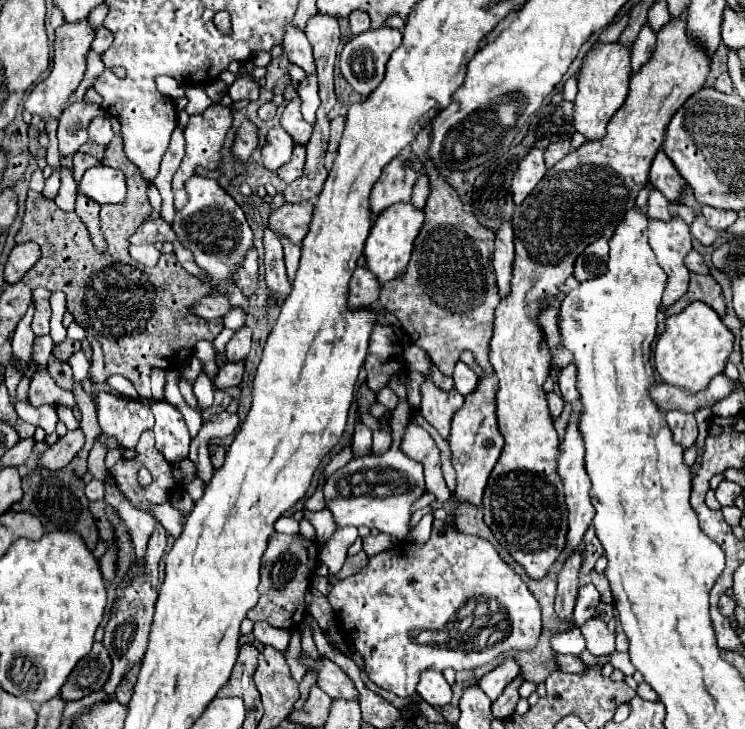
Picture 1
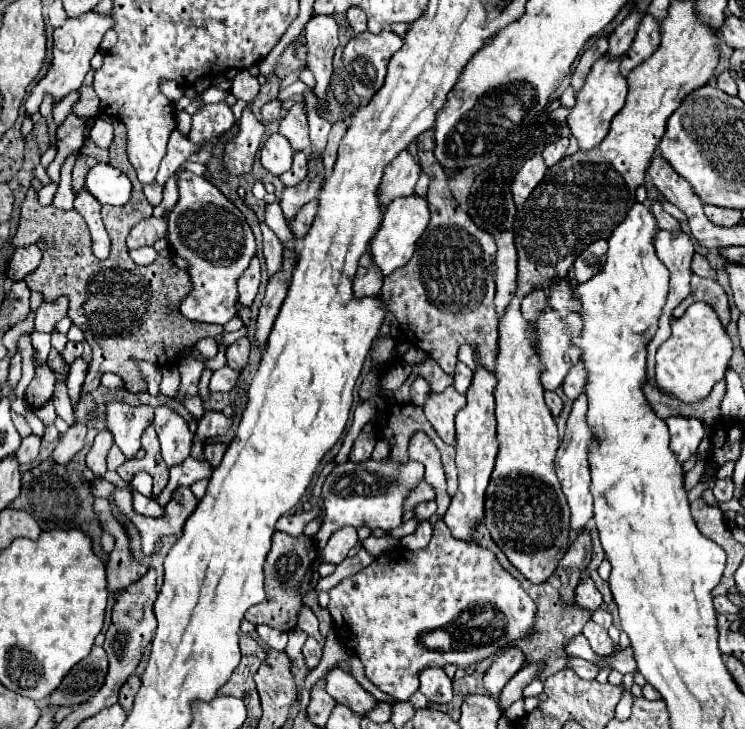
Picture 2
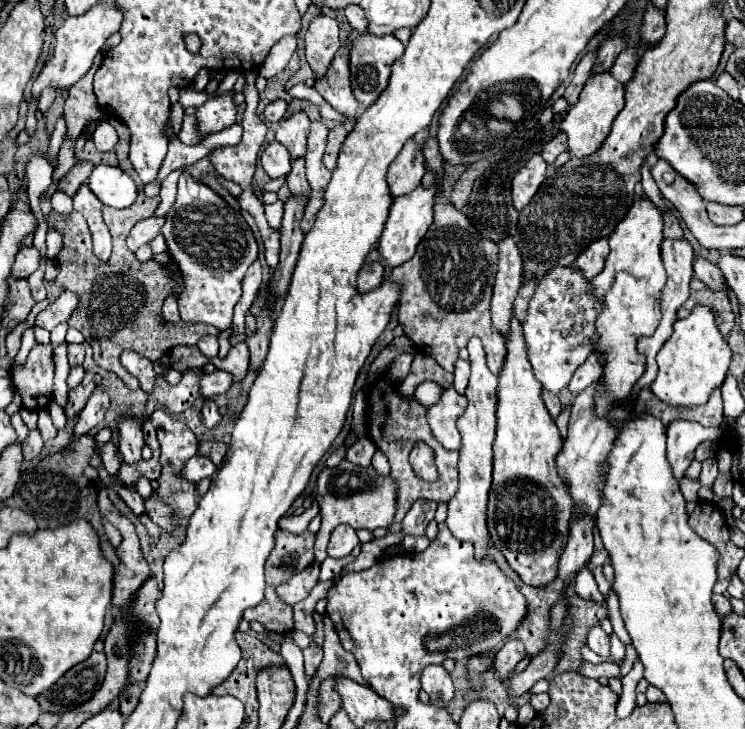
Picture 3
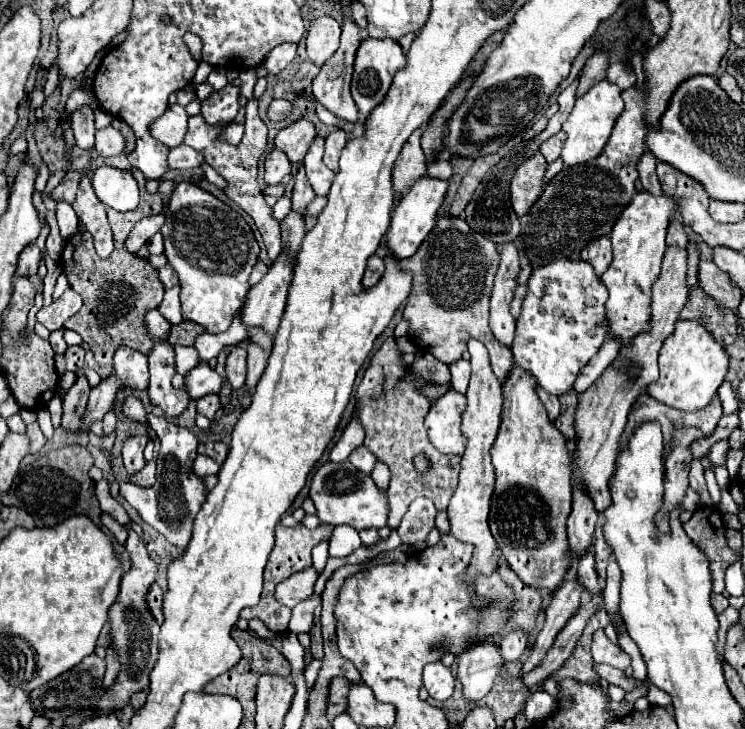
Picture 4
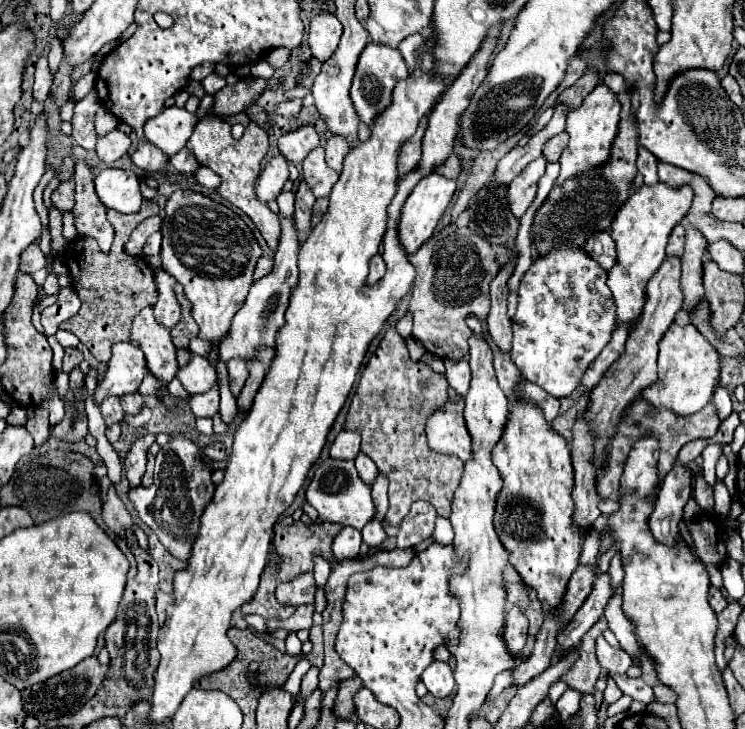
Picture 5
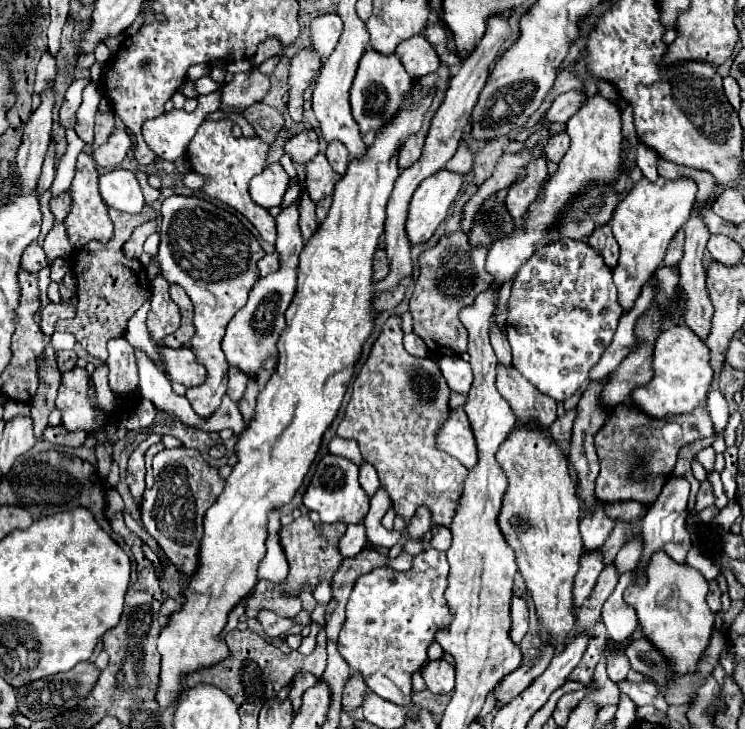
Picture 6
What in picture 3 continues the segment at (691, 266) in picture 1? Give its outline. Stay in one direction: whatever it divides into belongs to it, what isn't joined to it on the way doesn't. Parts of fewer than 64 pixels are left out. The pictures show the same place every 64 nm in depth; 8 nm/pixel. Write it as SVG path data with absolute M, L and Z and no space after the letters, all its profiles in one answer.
M698 256L694 260L694 276L698 280L702 280L704 284L710 284L710 288L726 288L726 282L724 282L720 268L714 266L712 262L708 262L706 258Z

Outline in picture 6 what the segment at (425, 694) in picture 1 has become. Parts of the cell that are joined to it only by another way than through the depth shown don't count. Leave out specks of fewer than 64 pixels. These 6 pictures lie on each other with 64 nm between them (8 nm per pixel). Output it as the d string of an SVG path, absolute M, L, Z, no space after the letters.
M446 660L428 662L422 670L422 678L432 694L448 694L454 690L454 666Z

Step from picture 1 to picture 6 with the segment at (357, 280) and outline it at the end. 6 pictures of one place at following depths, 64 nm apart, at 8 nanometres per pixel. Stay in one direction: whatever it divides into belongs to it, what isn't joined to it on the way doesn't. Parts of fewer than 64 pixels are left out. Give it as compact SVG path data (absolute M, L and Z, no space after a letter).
M376 250L372 268L374 268L374 274L372 274L372 280L374 280L374 282L386 278L386 274L388 274L390 268L388 268L388 260L386 260L386 252L384 252L384 250Z

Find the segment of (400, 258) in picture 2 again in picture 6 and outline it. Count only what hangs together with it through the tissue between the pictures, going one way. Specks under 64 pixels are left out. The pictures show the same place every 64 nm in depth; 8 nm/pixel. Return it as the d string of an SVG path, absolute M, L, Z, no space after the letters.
M440 170L426 178L414 192L406 218L406 236L412 246L428 242L438 224L446 218L462 188L464 176Z

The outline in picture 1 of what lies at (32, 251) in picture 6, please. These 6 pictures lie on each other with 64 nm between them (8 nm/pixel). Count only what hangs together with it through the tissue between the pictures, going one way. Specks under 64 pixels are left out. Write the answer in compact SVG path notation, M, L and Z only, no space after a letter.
M24 242L16 244L8 256L6 270L4 270L4 280L8 284L16 284L22 280L22 276L36 264L40 256L40 248L36 242Z

